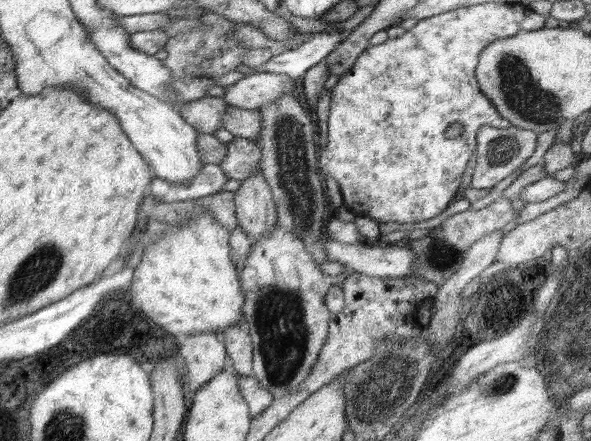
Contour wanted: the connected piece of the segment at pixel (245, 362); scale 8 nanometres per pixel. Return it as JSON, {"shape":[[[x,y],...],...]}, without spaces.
{"shape":[[[231,326],[220,335],[228,354],[229,368],[249,377],[253,369],[253,343],[245,326]]]}

